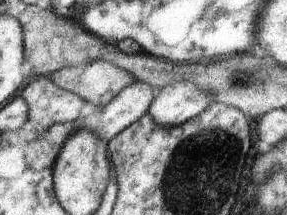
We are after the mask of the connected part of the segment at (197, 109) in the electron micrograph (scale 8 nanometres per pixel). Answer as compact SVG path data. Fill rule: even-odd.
M178 82L159 89L159 94L152 102L148 115L162 127L174 127L187 122L203 112L212 102L212 95L190 82Z

